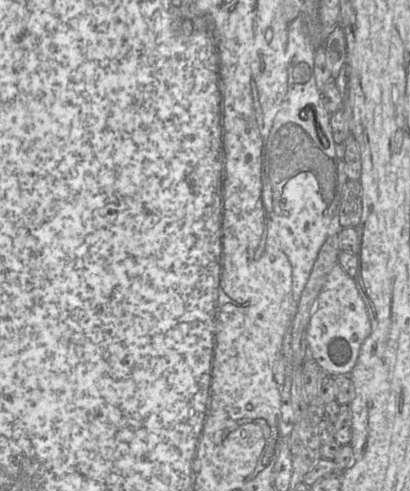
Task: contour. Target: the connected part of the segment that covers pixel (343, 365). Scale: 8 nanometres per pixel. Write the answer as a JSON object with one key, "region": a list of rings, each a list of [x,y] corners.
{"region":[[[337,263],[318,295],[307,327],[310,358],[330,376],[351,375],[370,334],[371,321],[357,284]]]}

